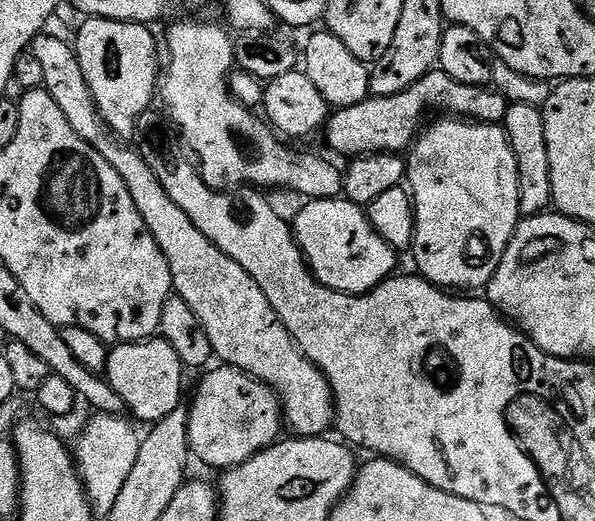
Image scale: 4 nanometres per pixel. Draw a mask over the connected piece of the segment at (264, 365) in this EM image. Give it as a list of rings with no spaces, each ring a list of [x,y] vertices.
[[[47,31],[31,42],[29,51],[37,55],[41,68],[45,70],[43,88],[49,95],[53,95],[57,107],[61,107],[61,112],[65,114],[65,119],[69,119],[69,127],[73,127],[73,131],[77,131],[77,135],[81,135],[85,143],[92,145],[107,160],[109,167],[113,167],[113,171],[121,175],[125,187],[129,187],[129,195],[133,195],[133,203],[137,203],[137,211],[141,211],[145,227],[149,227],[153,239],[157,239],[157,247],[161,247],[169,263],[174,292],[181,299],[185,299],[185,303],[189,303],[193,311],[197,311],[201,327],[205,327],[205,332],[209,334],[212,354],[218,360],[220,357],[224,366],[239,369],[242,373],[256,377],[258,381],[264,381],[279,396],[279,404],[283,406],[283,420],[286,428],[292,429],[292,434],[300,437],[324,436],[328,432],[326,429],[335,425],[335,396],[331,394],[331,385],[320,369],[299,350],[295,340],[281,323],[277,311],[273,311],[269,299],[265,299],[265,291],[261,291],[261,287],[253,283],[249,271],[245,271],[241,263],[233,263],[233,259],[229,259],[225,251],[209,243],[209,239],[205,239],[205,235],[197,231],[197,227],[193,227],[189,215],[185,215],[185,211],[181,211],[181,207],[177,207],[177,203],[173,203],[173,199],[165,195],[165,187],[161,187],[157,175],[153,175],[153,167],[145,163],[138,148],[131,146],[130,149],[127,146],[130,144],[124,143],[104,125],[89,91],[89,83],[85,83],[85,75],[81,72],[81,63],[75,54],[74,44],[70,40],[62,41],[61,38],[54,37],[51,31]]]

